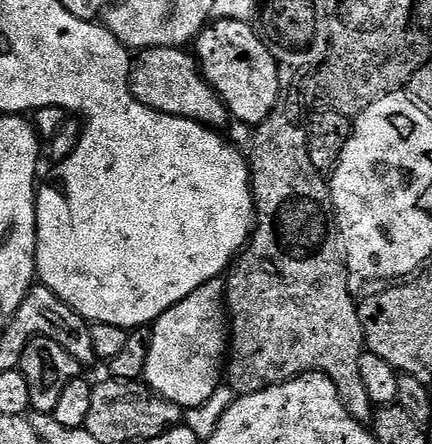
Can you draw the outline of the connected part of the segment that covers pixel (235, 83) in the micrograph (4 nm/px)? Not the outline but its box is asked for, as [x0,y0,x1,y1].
[194,19,280,126]

